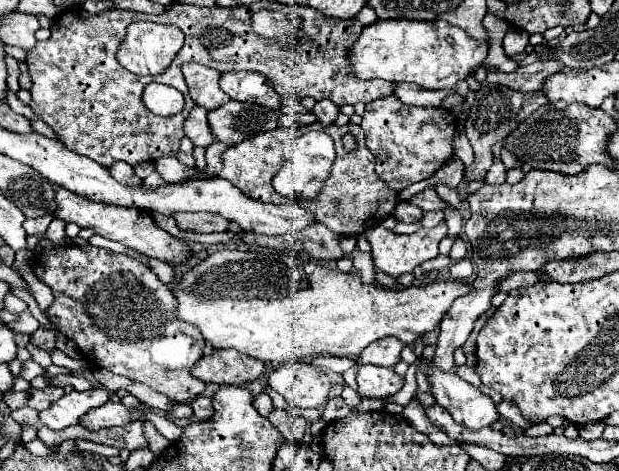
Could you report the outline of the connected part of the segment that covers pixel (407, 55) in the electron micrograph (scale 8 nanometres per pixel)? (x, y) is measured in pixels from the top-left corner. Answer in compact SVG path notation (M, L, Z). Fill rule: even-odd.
M380 19L366 25L360 37L348 49L350 71L358 79L386 79L392 83L406 81L422 89L452 89L460 79L484 63L488 43L478 43L466 31L450 27L446 21L410 21L410 19ZM446 37L454 37L454 45Z

